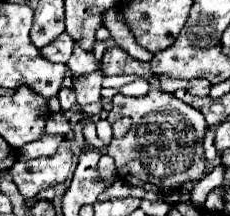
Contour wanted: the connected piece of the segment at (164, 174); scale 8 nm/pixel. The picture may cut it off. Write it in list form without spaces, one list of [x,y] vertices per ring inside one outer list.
[[[151,87],[147,95],[143,97],[125,97],[121,93],[117,93],[113,97],[113,109],[109,111],[107,121],[115,123],[121,117],[131,117],[131,129],[125,137],[121,139],[113,139],[109,143],[107,153],[113,157],[115,167],[117,167],[117,175],[121,181],[131,183],[131,185],[139,185],[141,181],[149,181],[151,185],[159,185],[165,189],[177,189],[187,181],[199,181],[203,171],[205,171],[205,155],[203,155],[203,135],[207,129],[205,117],[193,109],[191,105],[179,101],[175,95],[171,93],[163,93],[157,87]]]

